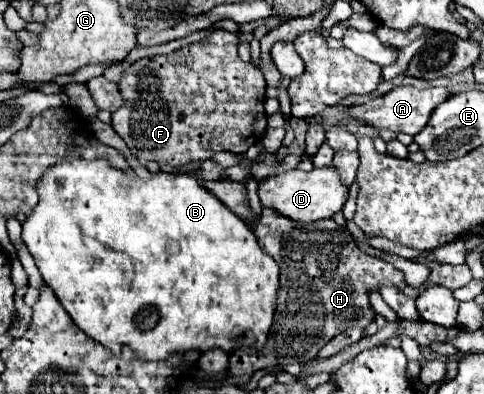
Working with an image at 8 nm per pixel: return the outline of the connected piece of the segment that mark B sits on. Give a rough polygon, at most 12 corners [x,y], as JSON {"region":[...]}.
{"region":[[52,166],[22,226],[92,340],[262,350],[278,264],[194,174]]}

